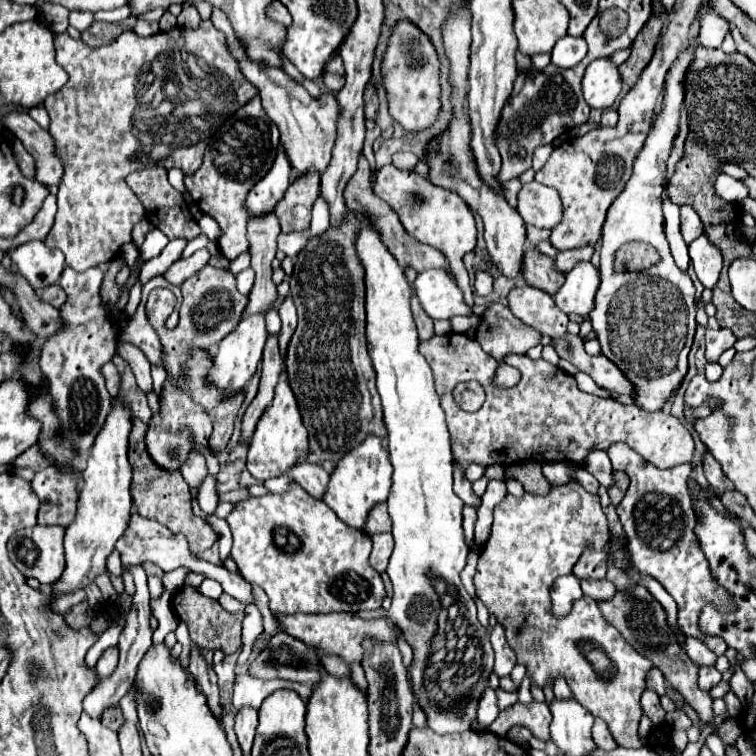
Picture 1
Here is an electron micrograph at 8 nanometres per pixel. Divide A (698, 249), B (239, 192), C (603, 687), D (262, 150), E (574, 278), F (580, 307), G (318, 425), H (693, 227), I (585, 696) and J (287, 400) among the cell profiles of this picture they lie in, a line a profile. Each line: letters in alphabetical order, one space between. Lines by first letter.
A
B D
C I
E F
G
H
J

